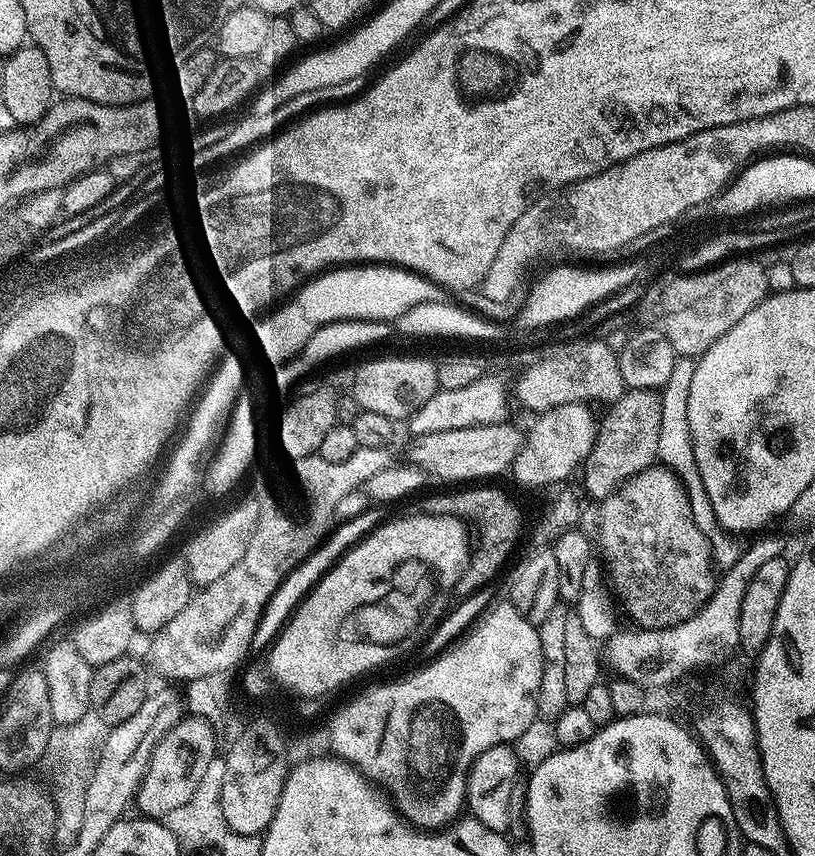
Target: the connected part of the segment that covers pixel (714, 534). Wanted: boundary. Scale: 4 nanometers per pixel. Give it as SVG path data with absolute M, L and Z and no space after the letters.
M677 356L674 362L674 371L670 373L670 382L666 382L660 392L662 402L662 426L658 426L658 450L657 457L673 473L678 475L681 484L684 485L684 493L690 502L690 514L694 518L694 526L702 530L706 542L712 551L712 563L717 569L723 570L734 566L738 562L742 548L736 545L731 535L725 532L716 522L714 506L710 506L710 494L706 494L706 486L702 486L702 474L698 474L698 462L694 462L694 450L692 449L692 435L690 434L690 418L686 409L690 407L690 378L694 378L696 360L691 356Z

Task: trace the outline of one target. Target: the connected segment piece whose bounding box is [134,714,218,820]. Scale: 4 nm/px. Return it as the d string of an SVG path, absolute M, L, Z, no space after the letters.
M190 714L183 717L163 736L151 754L151 762L134 801L143 817L165 819L170 812L181 808L192 798L206 774L210 760L218 752L213 728L213 723L203 716Z

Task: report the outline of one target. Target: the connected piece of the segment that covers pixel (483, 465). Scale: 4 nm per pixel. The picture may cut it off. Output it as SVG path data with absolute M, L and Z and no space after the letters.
M511 422L490 425L475 425L473 428L446 430L445 433L426 433L416 440L417 444L410 456L411 463L421 464L433 472L440 480L468 480L464 482L484 482L487 476L500 476L509 471L516 461L526 441L525 433L519 432Z

